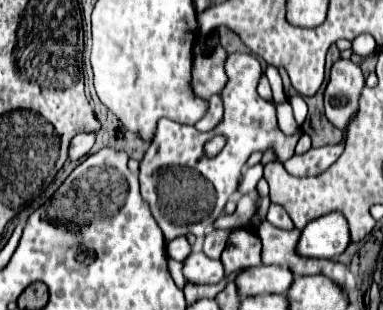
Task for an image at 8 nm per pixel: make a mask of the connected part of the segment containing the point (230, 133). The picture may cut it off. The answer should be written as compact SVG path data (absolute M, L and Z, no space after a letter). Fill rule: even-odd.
M230 53L224 63L228 83L220 91L224 117L208 133L200 133L190 125L174 123L170 119L160 119L156 125L156 135L140 161L140 191L142 199L148 203L158 227L162 229L168 241L176 237L186 237L194 233L204 237L214 219L222 213L226 201L236 193L242 167L254 151L268 151L275 148L278 161L286 161L294 155L296 144L303 134L301 128L293 136L286 136L280 131L277 123L276 109L272 103L264 101L258 93L258 81L262 77L262 65L254 55ZM214 135L226 135L226 147L214 157L208 159L202 153L204 143ZM206 181L212 187L206 187Z

